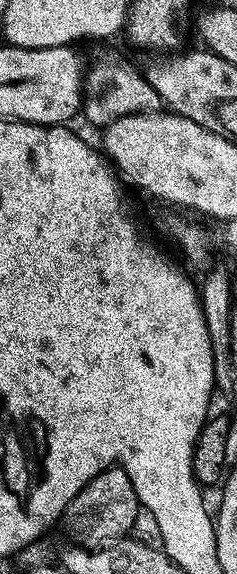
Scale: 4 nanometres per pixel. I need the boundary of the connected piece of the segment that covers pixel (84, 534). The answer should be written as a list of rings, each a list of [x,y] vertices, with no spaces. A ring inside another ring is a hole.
[[[110,466],[108,470],[99,472],[86,486],[67,504],[63,515],[63,526],[69,529],[72,541],[86,548],[104,548],[121,541],[130,533],[129,530],[137,522],[139,503],[137,493],[131,484],[131,476],[120,466]]]

